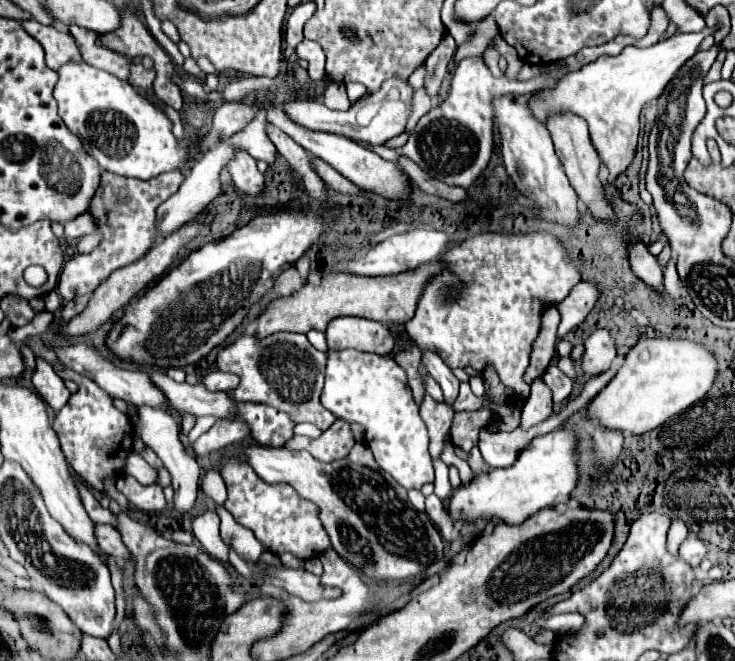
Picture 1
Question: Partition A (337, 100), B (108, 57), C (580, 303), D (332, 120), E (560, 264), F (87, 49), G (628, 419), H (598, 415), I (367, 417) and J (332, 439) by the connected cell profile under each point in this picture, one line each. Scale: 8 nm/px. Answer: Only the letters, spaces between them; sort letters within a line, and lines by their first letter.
A
B F
C
D
E
G H
I
J

